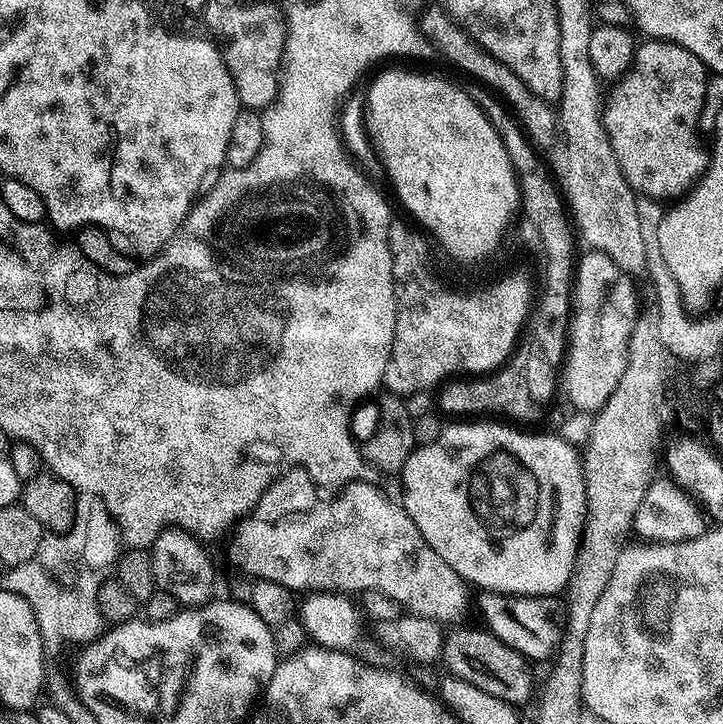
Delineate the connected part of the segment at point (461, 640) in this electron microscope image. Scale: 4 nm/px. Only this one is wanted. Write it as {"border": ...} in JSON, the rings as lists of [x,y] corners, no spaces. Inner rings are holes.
{"border":[[[483,626],[477,628],[456,628],[449,631],[444,639],[442,664],[453,676],[461,676],[470,686],[478,686],[486,694],[494,694],[494,698],[502,698],[502,702],[513,706],[521,706],[528,699],[533,699],[532,668],[533,665],[518,650],[506,646],[498,637]]]}

